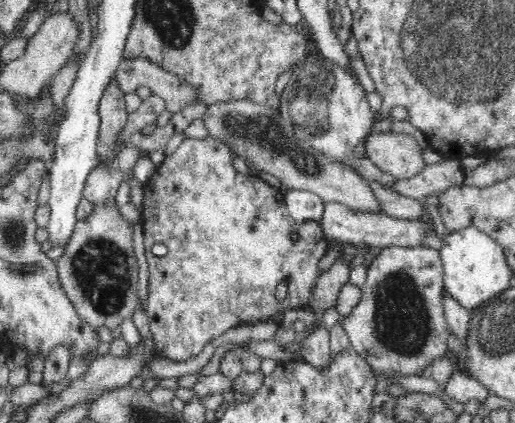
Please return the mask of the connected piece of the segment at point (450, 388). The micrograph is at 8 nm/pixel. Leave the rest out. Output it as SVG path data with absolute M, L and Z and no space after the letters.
M455 365L452 376L445 385L445 393L459 403L467 403L467 401L477 401L483 403L489 397L489 391L485 386L481 385L479 380L465 373L462 365Z

